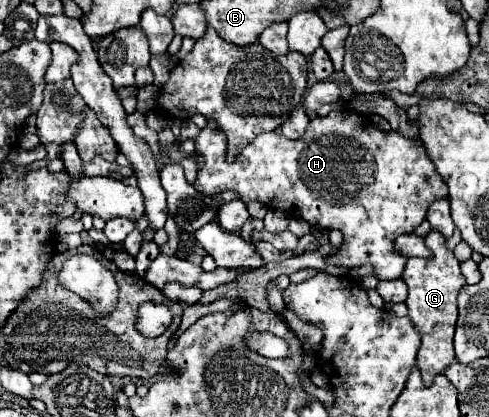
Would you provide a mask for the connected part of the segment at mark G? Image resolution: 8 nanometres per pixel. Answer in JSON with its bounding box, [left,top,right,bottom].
[403,229,465,385]

